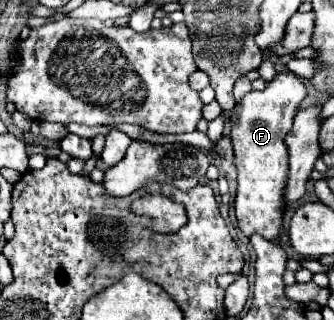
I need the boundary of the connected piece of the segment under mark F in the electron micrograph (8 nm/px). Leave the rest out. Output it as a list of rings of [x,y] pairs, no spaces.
[[[284,68],[282,72],[274,76],[274,80],[266,84],[262,92],[248,92],[240,102],[240,108],[232,112],[238,116],[236,124],[232,126],[232,146],[234,146],[234,156],[236,156],[234,164],[238,168],[238,192],[236,192],[234,208],[236,208],[238,228],[248,238],[252,234],[260,234],[266,240],[276,240],[280,236],[280,230],[284,224],[284,208],[286,208],[284,198],[286,198],[286,184],[288,184],[288,150],[286,150],[284,138],[290,132],[294,114],[298,112],[306,94],[308,90],[306,90],[304,80]]]

